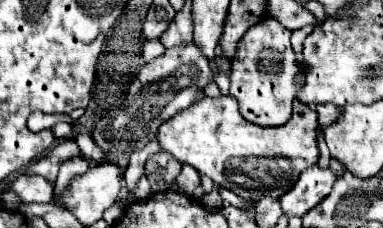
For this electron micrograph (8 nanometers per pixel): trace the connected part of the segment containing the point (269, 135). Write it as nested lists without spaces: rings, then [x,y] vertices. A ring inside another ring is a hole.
[[[220,95],[214,99],[202,97],[188,109],[178,111],[172,119],[164,121],[158,129],[158,143],[178,161],[188,163],[200,175],[210,177],[216,185],[222,185],[240,197],[258,201],[264,195],[280,199],[294,187],[298,175],[318,161],[316,129],[316,111],[300,101],[294,101],[292,119],[286,125],[260,127],[242,119],[238,101],[232,95]]]

